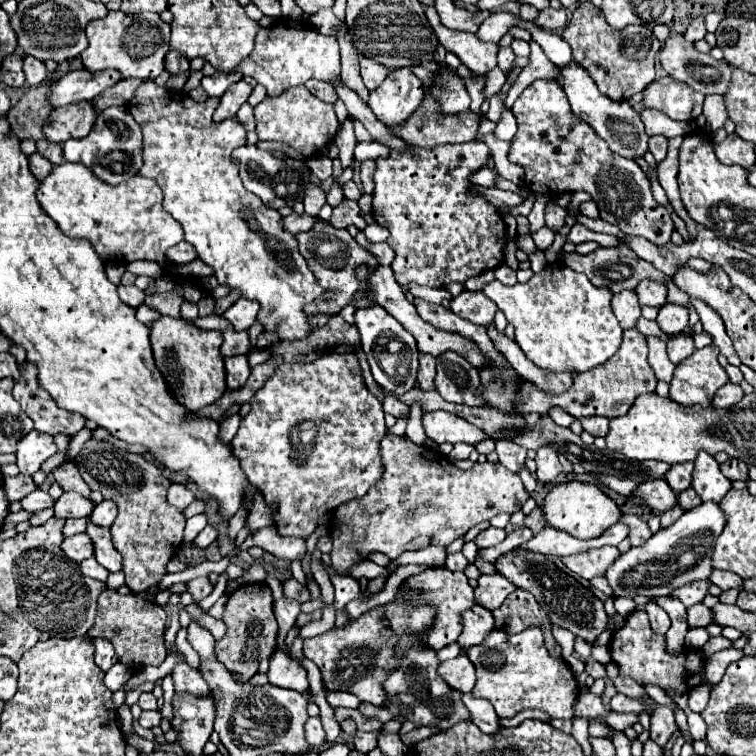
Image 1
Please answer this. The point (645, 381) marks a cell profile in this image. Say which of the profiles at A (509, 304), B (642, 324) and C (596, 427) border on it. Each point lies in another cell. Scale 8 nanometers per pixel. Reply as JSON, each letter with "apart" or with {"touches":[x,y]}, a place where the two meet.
{"A":{"touches":[606,360]},"B":{"touches":[640,332]},"C":{"touches":[595,416]}}

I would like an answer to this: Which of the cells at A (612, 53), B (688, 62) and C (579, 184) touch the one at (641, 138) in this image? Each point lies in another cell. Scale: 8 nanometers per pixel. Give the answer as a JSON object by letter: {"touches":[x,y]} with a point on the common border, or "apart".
{"A":{"touches":[597,86]},"B":"apart","C":{"touches":[589,124]}}

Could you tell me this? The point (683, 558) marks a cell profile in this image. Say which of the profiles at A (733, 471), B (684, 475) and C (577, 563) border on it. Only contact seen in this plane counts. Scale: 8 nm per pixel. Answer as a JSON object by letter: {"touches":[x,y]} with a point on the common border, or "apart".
{"A":"apart","B":"apart","C":{"touches":[611,564]}}

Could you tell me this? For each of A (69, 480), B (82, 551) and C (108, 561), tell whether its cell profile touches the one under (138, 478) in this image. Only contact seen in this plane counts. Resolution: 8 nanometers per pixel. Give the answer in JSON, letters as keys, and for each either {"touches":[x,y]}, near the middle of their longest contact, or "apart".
{"A":{"touches":[81,475]},"B":"apart","C":{"touches":[116,548]}}

